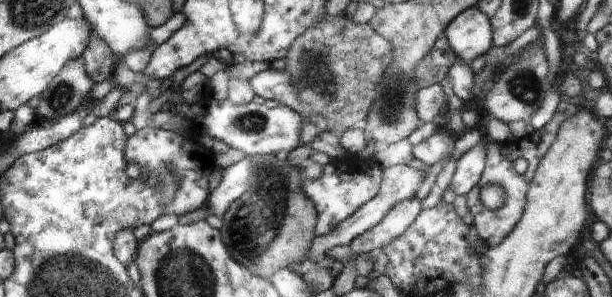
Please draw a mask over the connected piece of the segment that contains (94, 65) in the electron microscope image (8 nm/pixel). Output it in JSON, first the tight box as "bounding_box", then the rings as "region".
{"bounding_box":[81,36,117,83],"region":[[[92,36],[81,56],[86,72],[94,83],[100,83],[114,75],[117,59],[100,38]]]}

